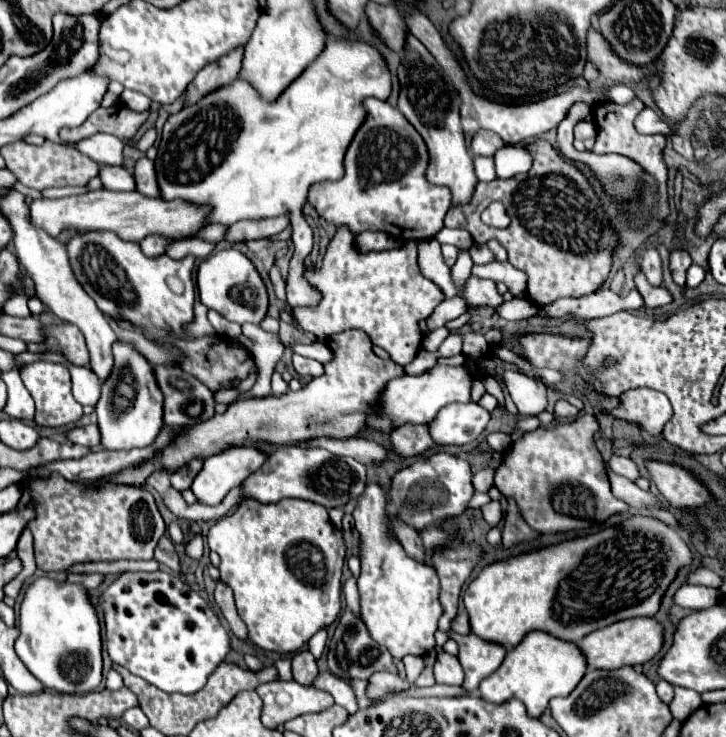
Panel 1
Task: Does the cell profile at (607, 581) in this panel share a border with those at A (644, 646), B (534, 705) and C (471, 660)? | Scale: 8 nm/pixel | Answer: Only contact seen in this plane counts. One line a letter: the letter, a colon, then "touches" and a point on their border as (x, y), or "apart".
A: touches (614, 623)
B: touches (543, 632)
C: touches (488, 640)

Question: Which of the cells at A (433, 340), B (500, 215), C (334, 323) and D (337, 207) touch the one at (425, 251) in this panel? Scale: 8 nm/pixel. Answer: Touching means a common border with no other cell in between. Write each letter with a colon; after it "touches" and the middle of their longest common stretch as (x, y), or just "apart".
A: apart
B: apart
C: touches (424, 275)
D: touches (425, 239)

